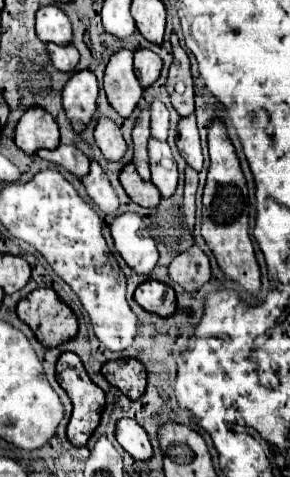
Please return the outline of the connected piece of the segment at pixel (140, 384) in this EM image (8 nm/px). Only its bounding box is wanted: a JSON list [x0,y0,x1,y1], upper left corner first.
[101,358,147,400]

